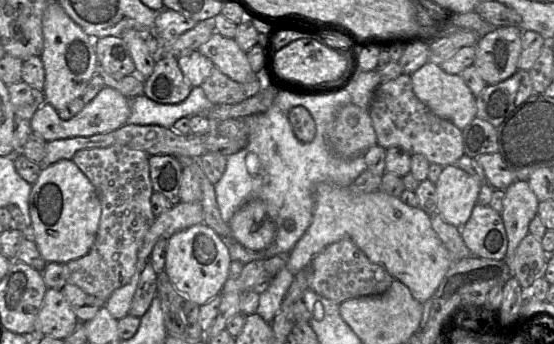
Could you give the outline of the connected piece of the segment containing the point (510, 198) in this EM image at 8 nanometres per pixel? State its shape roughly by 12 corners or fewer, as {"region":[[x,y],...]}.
{"region":[[528,181],[505,189],[500,215],[507,265],[537,215]]}

